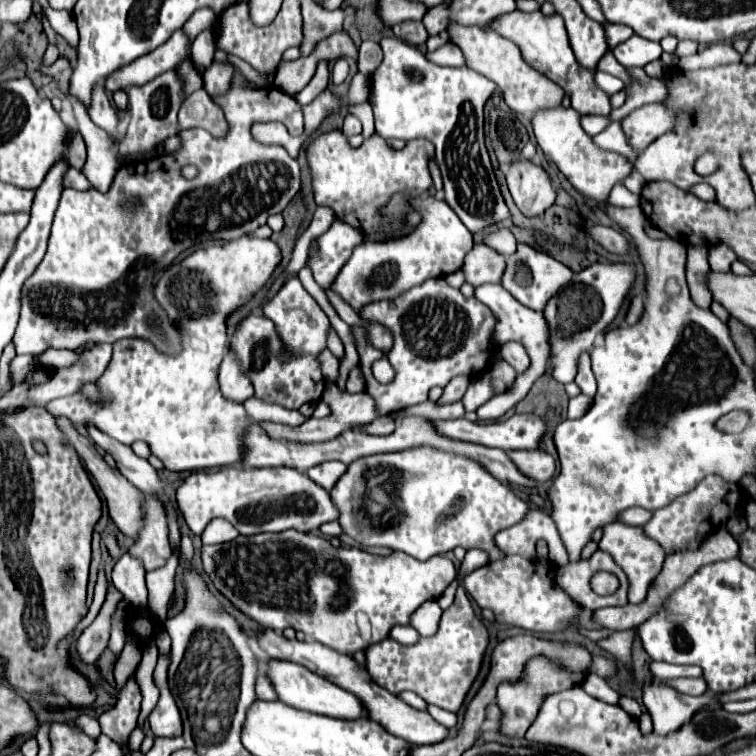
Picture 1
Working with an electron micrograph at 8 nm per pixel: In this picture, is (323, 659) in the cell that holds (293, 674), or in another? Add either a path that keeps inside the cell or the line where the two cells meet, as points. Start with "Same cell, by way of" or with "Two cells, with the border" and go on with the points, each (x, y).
Two cells, with the border (266, 662), (269, 660), (280, 660), (297, 663), (309, 669), (312, 673), (325, 677), (328, 681), (348, 691)

